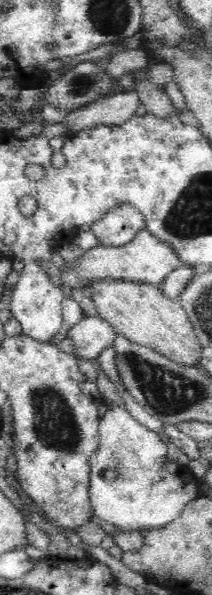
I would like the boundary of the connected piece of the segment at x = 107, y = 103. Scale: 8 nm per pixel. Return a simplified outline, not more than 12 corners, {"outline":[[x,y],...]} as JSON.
{"outline":[[130,88],[99,98],[66,117],[74,133],[123,125],[143,105]]}

